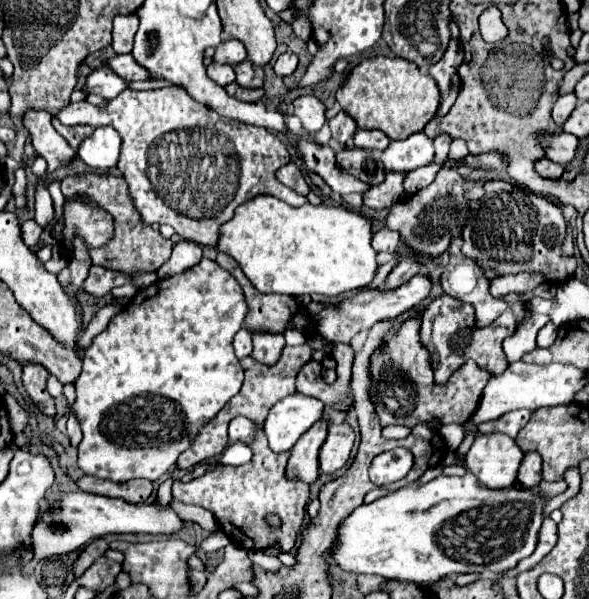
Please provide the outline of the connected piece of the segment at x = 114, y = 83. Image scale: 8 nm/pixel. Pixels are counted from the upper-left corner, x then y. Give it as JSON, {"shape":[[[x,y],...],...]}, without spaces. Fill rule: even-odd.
{"shape":[[[102,66],[102,68],[96,68],[96,70],[92,70],[92,72],[88,74],[82,92],[84,92],[86,96],[98,94],[98,96],[102,96],[102,98],[112,100],[112,98],[114,98],[116,94],[120,94],[124,88],[126,88],[126,82],[124,82],[120,76],[116,76],[110,68],[104,68],[104,66]]]}

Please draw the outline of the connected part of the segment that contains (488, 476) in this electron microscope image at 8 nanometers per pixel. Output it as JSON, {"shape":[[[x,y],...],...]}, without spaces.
{"shape":[[[476,434],[466,454],[466,468],[486,488],[514,488],[524,452],[506,434]]]}

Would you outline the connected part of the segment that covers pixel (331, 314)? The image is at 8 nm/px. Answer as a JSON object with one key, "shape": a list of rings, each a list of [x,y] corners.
{"shape":[[[416,274],[410,282],[402,284],[400,288],[392,290],[392,292],[384,292],[384,290],[364,290],[360,294],[356,294],[354,298],[348,298],[336,306],[328,304],[316,320],[318,332],[328,340],[328,342],[344,342],[348,344],[348,340],[358,334],[362,328],[372,328],[376,322],[380,320],[388,320],[388,318],[396,318],[398,314],[416,308],[422,300],[428,298],[432,290],[432,278],[428,274]]]}

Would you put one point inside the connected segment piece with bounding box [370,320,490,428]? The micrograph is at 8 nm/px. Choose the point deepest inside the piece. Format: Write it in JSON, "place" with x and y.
{"place":[406,393]}

